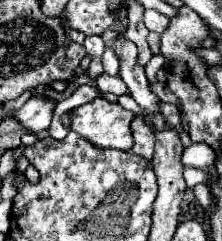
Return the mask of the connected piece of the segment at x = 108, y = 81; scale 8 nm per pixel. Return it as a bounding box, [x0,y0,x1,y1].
[96,75,130,95]

